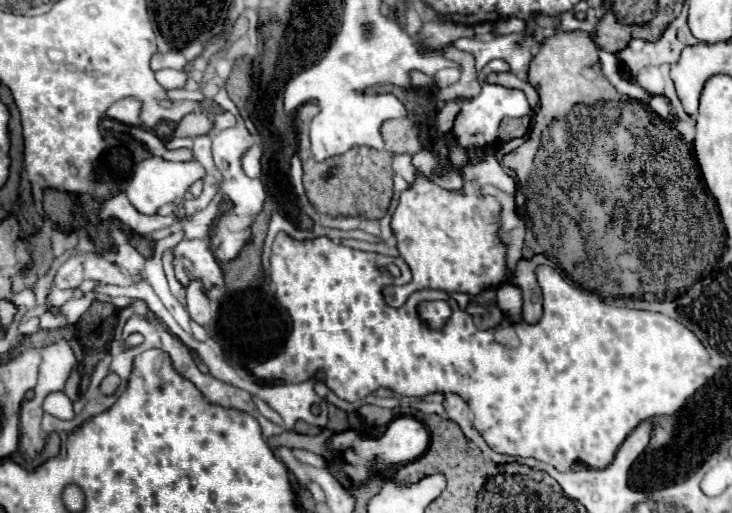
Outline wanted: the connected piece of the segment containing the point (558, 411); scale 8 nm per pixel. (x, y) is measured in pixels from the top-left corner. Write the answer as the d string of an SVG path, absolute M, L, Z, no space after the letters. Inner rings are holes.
M280 232L274 240L274 246L272 246L272 260L270 260L270 280L274 284L274 298L276 302L288 310L290 318L292 318L292 332L290 336L286 338L286 344L284 348L274 356L274 358L268 358L264 362L248 362L246 368L260 380L260 382L276 382L276 380L282 380L282 382L304 382L308 378L314 376L314 372L320 368L324 374L326 374L326 382L328 382L328 388L342 400L346 402L356 402L356 400L362 400L366 398L368 394L376 392L378 388L388 388L388 390L394 390L398 392L400 396L426 396L426 394L434 394L434 392L444 392L444 394L458 394L468 406L470 410L474 412L474 428L480 432L480 436L486 440L486 444L494 450L494 452L500 452L500 454L506 454L506 456L520 456L520 458L536 458L540 462L548 462L552 464L558 472L564 472L572 466L572 462L584 462L588 464L590 468L606 468L610 462L612 462L612 456L616 454L618 446L626 440L626 436L644 420L652 418L652 416L664 416L664 414L676 414L684 402L694 396L694 392L698 388L702 388L710 378L712 378L712 368L710 368L710 354L708 350L704 348L704 344L680 322L672 320L670 316L664 316L664 314L658 314L658 312L644 312L644 310L630 310L630 308L618 308L618 306L612 306L604 300L600 300L600 296L592 294L592 292L586 292L582 288L576 288L574 284L568 284L562 274L550 266L540 266L536 270L536 276L538 276L538 284L542 286L542 296L544 296L544 314L542 314L542 320L538 320L535 325L530 325L521 321L516 323L516 334L501 334L501 328L513 328L512 324L508 320L502 322L503 325L498 328L492 328L492 330L478 330L474 328L474 320L468 312L460 310L456 300L450 298L448 292L444 290L420 290L420 292L414 292L410 294L410 298L406 300L406 304L398 310L390 308L384 304L384 298L382 298L382 288L386 284L408 284L412 274L410 274L410 268L408 264L402 260L402 258L392 258L392 256L384 256L384 254L376 254L376 252L362 252L362 250L354 250L354 248L348 248L348 246L342 246L342 244L336 244L332 242L330 238L326 236L318 236L318 238L312 238L312 240L294 240L290 238L288 234ZM388 264L398 264L400 270L402 270L402 276L400 278L394 278L388 274L386 266ZM424 300L446 300L450 306L452 306L452 316L450 320L444 324L442 330L432 330L428 328L416 314L416 306L418 302L424 302Z

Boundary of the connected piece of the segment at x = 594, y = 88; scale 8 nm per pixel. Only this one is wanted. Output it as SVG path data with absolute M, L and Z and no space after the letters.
M560 32L542 42L540 52L530 62L528 72L528 82L538 90L540 108L535 114L526 142L502 158L502 164L516 174L518 182L524 182L528 178L534 166L536 148L540 144L540 134L552 120L566 116L568 108L572 108L576 100L584 100L584 104L596 104L596 100L612 100L608 84L600 84L600 80L604 80L604 74L598 62L598 48L590 36L580 36L580 32Z

